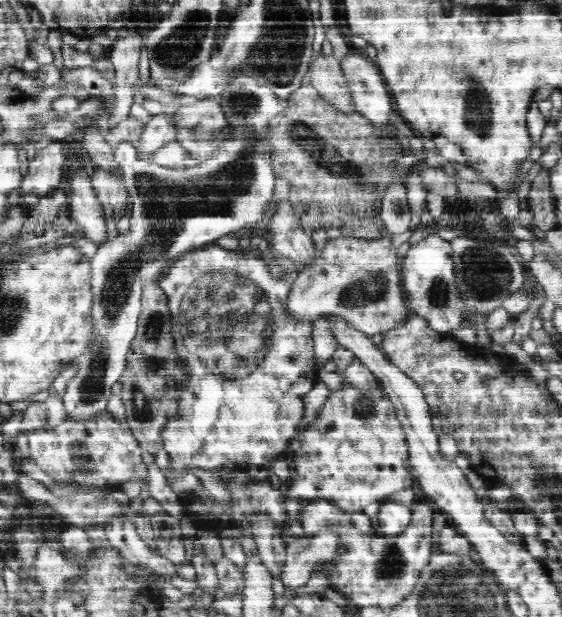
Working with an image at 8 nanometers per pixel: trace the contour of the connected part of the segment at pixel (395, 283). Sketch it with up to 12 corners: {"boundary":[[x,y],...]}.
{"boundary":[[391,233],[316,250],[292,315],[371,336],[403,323]]}

